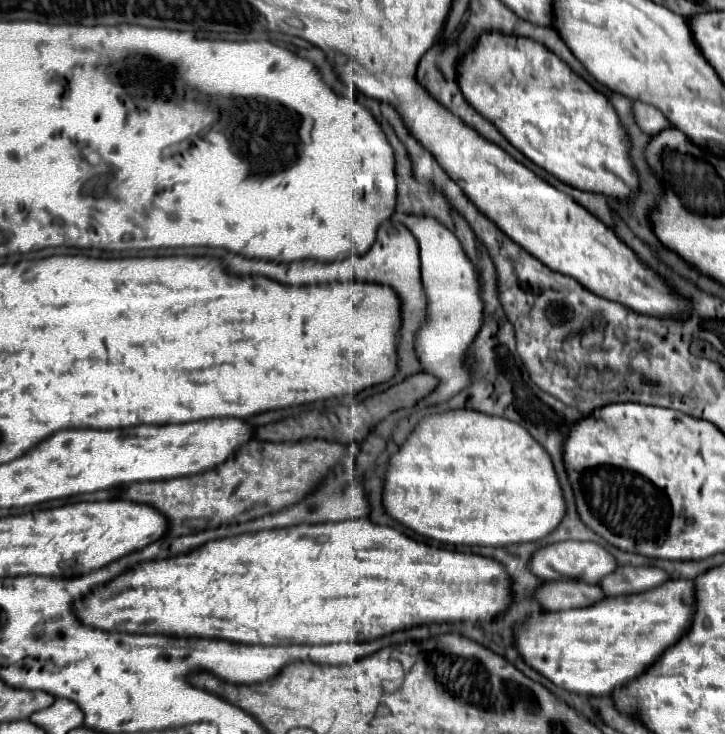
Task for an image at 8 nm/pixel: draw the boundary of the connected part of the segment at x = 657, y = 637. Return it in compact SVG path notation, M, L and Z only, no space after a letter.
M670 579L656 589L628 597L604 597L590 607L536 613L532 621L524 621L524 625L516 629L516 645L520 645L520 657L524 657L528 665L532 665L540 675L550 679L560 689L580 695L612 695L616 687L646 671L670 645L682 637L694 615L692 591L692 581Z

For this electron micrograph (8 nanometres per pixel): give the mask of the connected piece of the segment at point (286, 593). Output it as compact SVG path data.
M348 519L242 533L208 541L186 555L138 563L78 599L74 603L74 615L84 625L110 633L158 633L256 645L324 645L368 641L412 625L488 621L510 603L508 585L510 581L504 567L494 559L424 545L392 527L374 525L368 519Z

